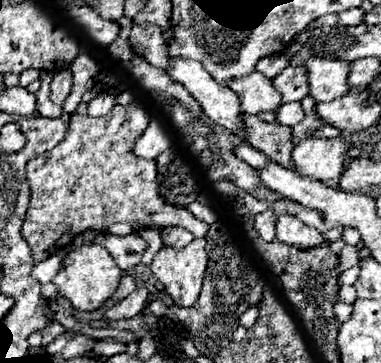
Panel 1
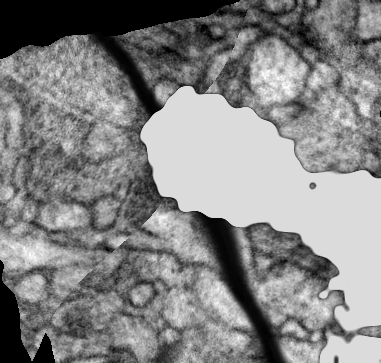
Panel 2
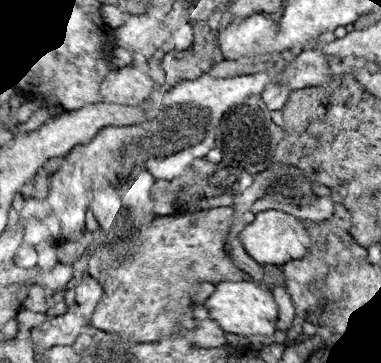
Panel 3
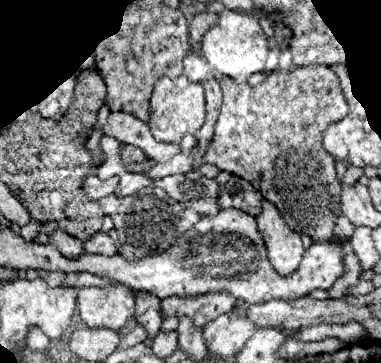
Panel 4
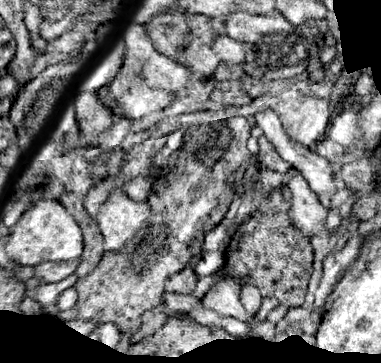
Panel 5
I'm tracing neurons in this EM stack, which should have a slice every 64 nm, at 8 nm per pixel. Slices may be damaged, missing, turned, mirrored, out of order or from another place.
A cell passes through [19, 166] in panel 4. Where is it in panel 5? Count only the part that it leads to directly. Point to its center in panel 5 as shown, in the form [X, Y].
[267, 254]

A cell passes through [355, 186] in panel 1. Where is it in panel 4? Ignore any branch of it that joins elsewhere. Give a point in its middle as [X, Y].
[96, 345]

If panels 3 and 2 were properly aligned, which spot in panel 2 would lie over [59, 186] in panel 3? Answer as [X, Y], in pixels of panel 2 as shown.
[274, 312]

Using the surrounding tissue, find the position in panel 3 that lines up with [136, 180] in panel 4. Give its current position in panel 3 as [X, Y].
[276, 171]

